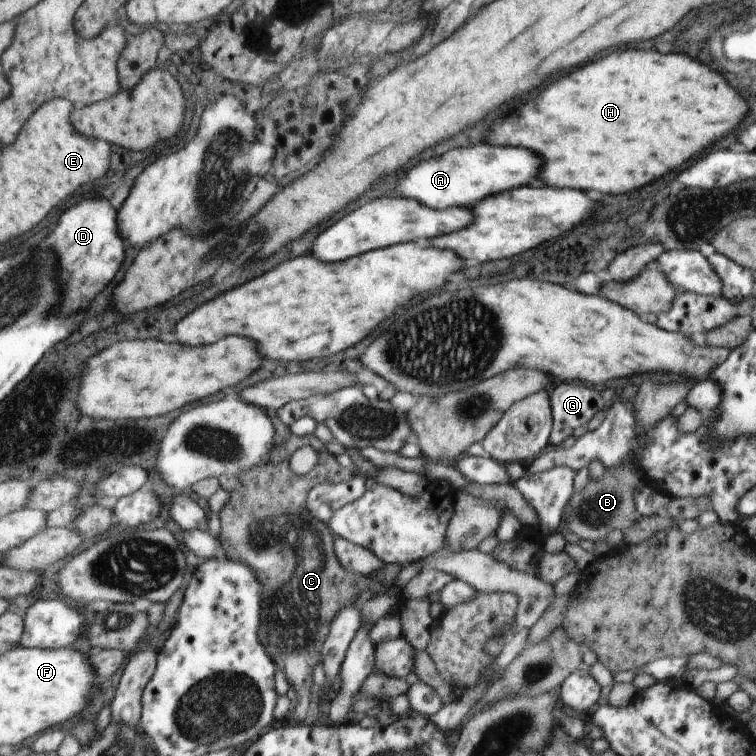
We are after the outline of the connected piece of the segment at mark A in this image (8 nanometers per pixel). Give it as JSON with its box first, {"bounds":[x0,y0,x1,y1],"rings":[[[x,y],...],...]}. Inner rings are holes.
{"bounds":[400,144,542,209],"rings":[[[476,144],[470,148],[454,148],[440,158],[420,162],[408,172],[406,180],[400,184],[400,192],[402,196],[414,198],[433,209],[447,209],[453,206],[471,207],[484,198],[530,184],[534,178],[538,178],[540,168],[542,160],[532,150]]]}

